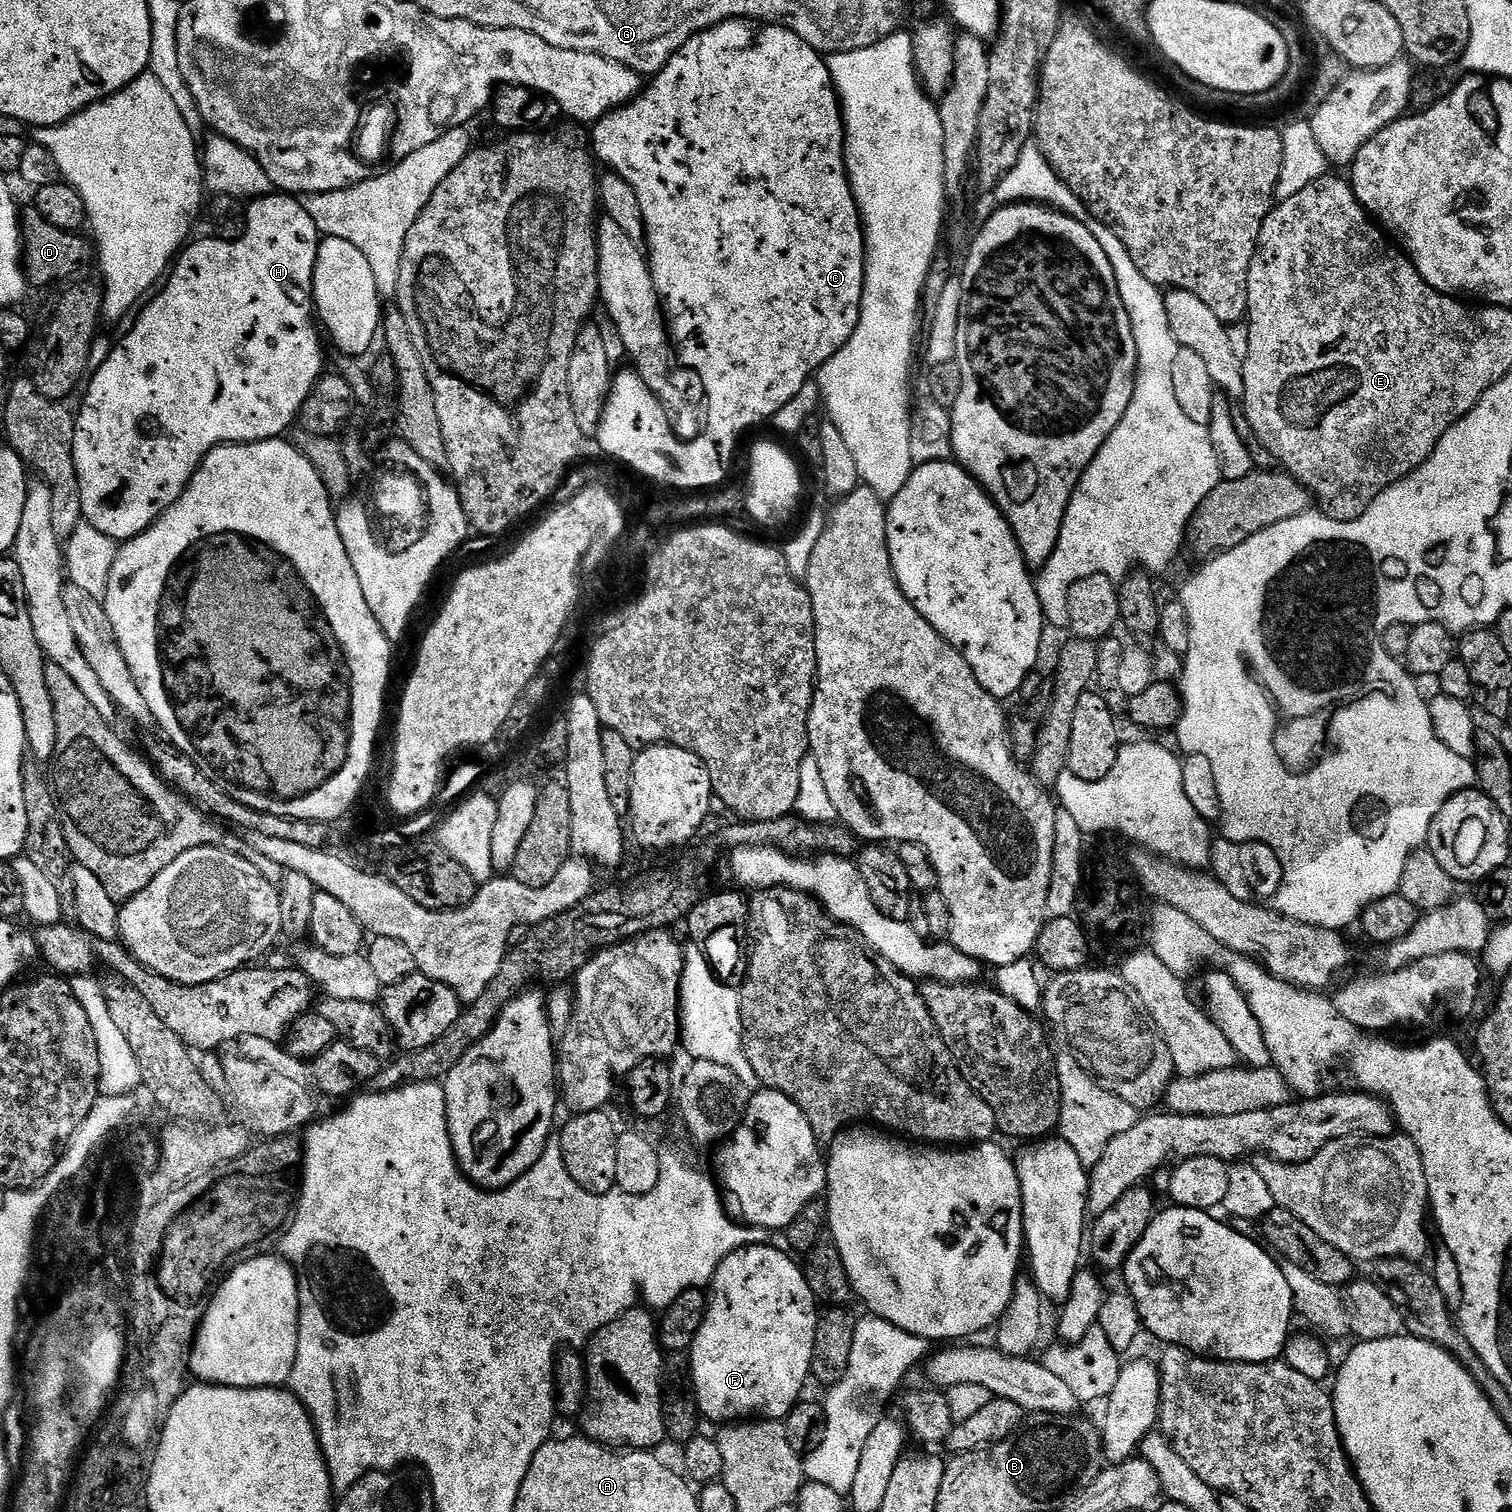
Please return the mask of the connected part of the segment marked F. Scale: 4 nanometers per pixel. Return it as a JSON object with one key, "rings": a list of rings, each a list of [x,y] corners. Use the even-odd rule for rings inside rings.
{"rings":[[[753,1244],[747,1248],[740,1248],[734,1254],[727,1256],[718,1266],[714,1274],[710,1291],[707,1293],[708,1307],[704,1309],[704,1320],[700,1324],[698,1334],[694,1338],[690,1349],[692,1356],[692,1388],[694,1403],[703,1419],[724,1420],[720,1422],[740,1422],[745,1418],[752,1418],[755,1412],[765,1420],[783,1421],[791,1410],[796,1407],[798,1401],[804,1395],[804,1383],[809,1383],[812,1374],[812,1359],[814,1358],[814,1346],[816,1345],[816,1331],[820,1321],[818,1301],[816,1295],[810,1290],[810,1286],[804,1277],[804,1269],[799,1263],[791,1260],[793,1257],[787,1251],[779,1252],[768,1244]]]}

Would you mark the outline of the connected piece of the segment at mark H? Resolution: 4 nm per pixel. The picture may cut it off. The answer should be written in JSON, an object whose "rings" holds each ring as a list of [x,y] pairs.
{"rings":[[[292,194],[262,196],[259,200],[251,201],[246,211],[248,226],[239,240],[211,238],[212,240],[206,241],[205,244],[189,243],[179,253],[166,283],[139,309],[141,312],[136,325],[121,338],[120,345],[101,362],[100,369],[91,373],[92,381],[91,376],[87,381],[88,393],[84,396],[84,405],[81,406],[80,412],[78,408],[75,413],[74,434],[76,477],[80,487],[83,519],[117,542],[141,536],[184,493],[185,486],[192,481],[192,475],[200,469],[206,454],[210,454],[214,448],[220,447],[221,444],[256,444],[259,440],[283,437],[297,423],[300,408],[325,371],[324,348],[320,345],[322,332],[314,315],[312,298],[312,271],[322,239],[320,231],[314,226],[314,218],[306,214],[299,199]]]}

